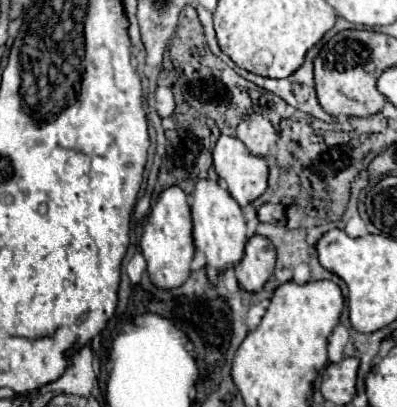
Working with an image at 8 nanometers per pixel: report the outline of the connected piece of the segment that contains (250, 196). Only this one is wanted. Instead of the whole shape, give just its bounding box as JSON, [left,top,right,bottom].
[214,136,268,206]

